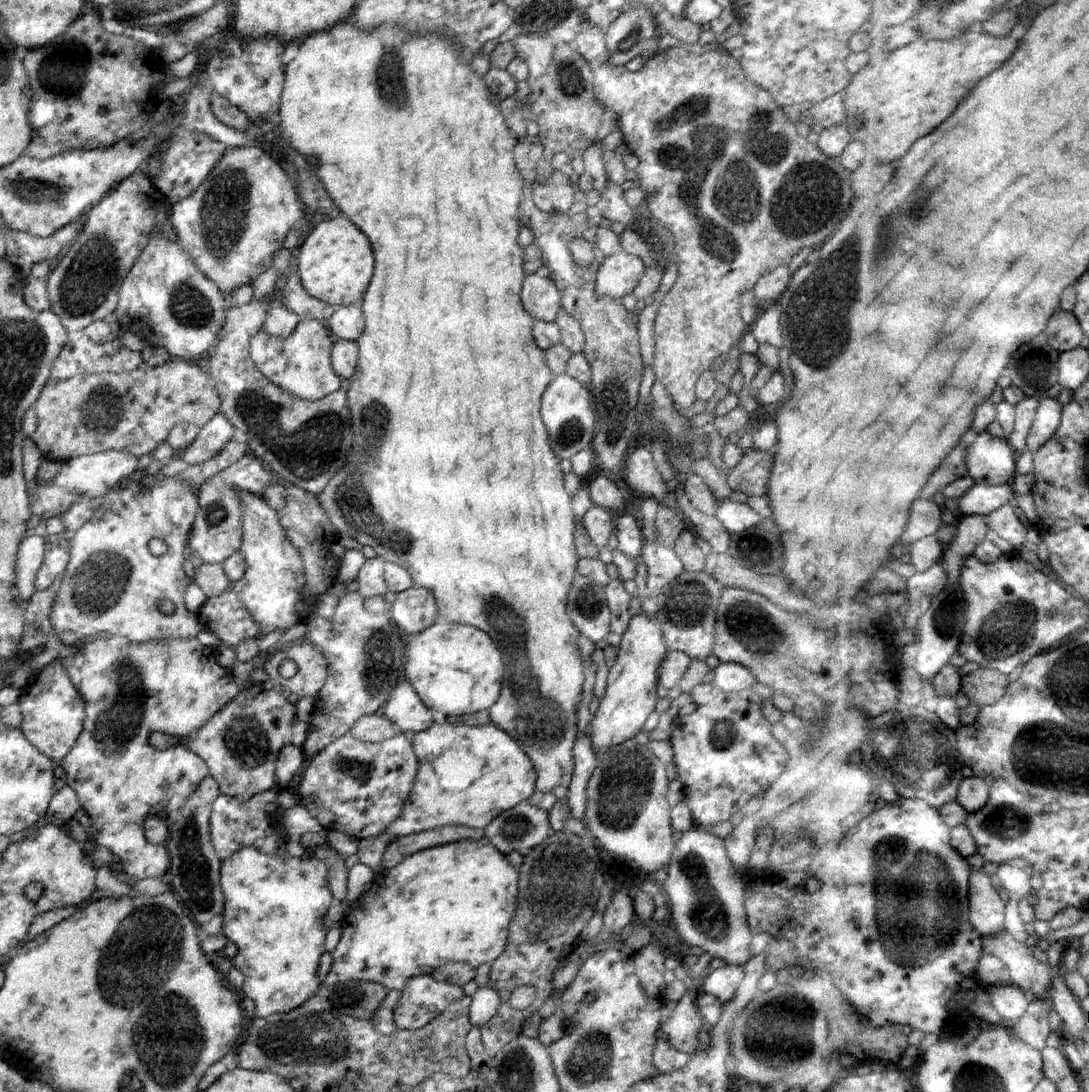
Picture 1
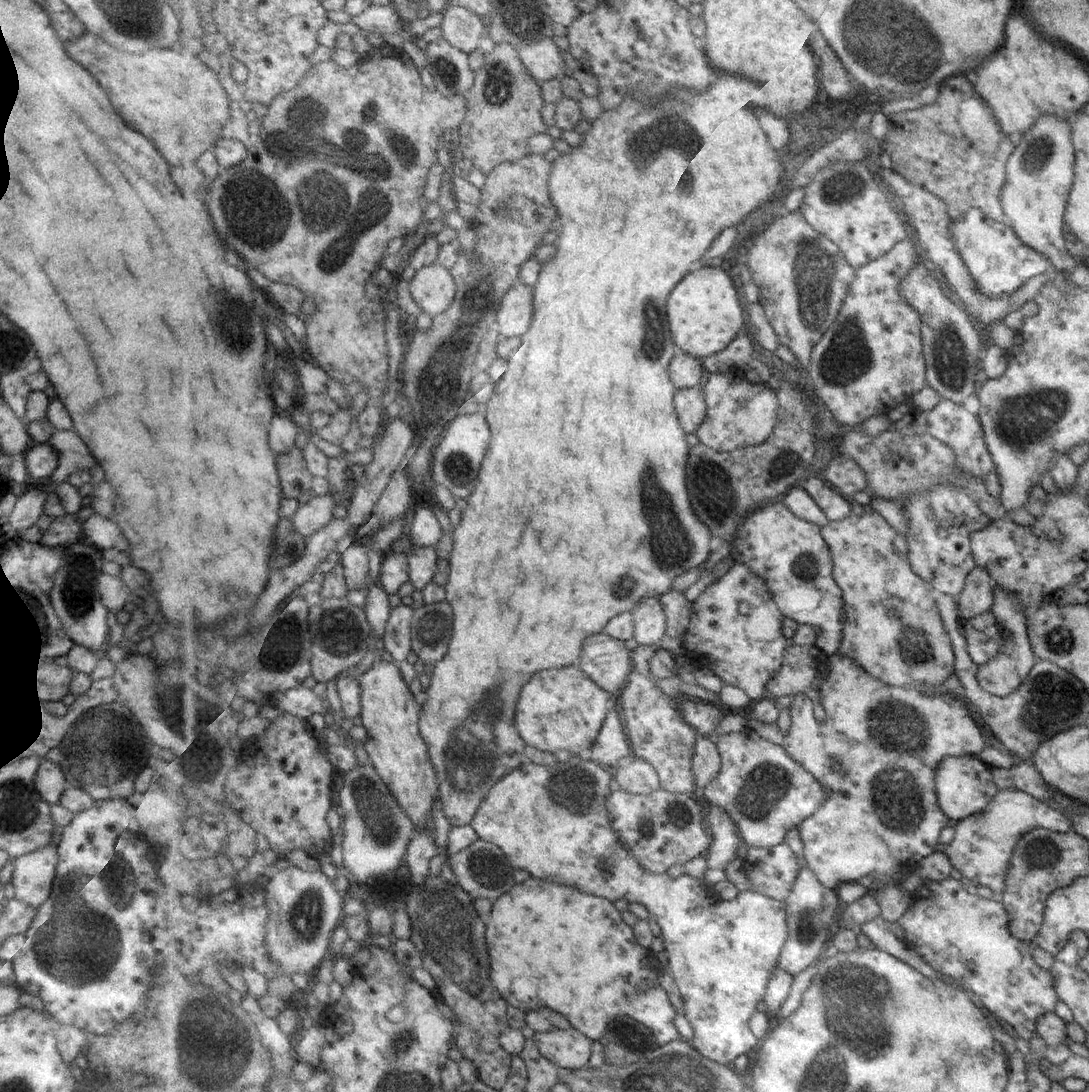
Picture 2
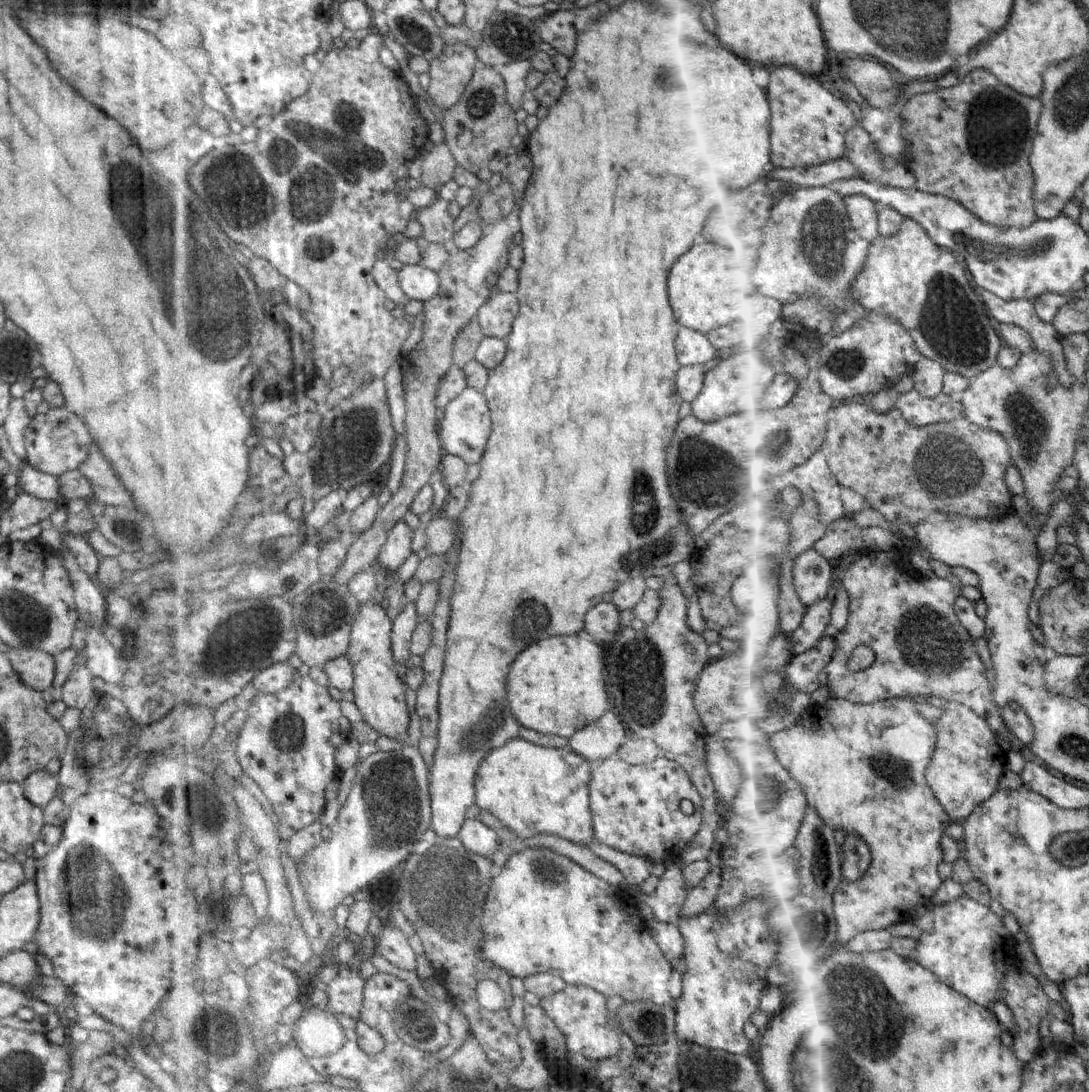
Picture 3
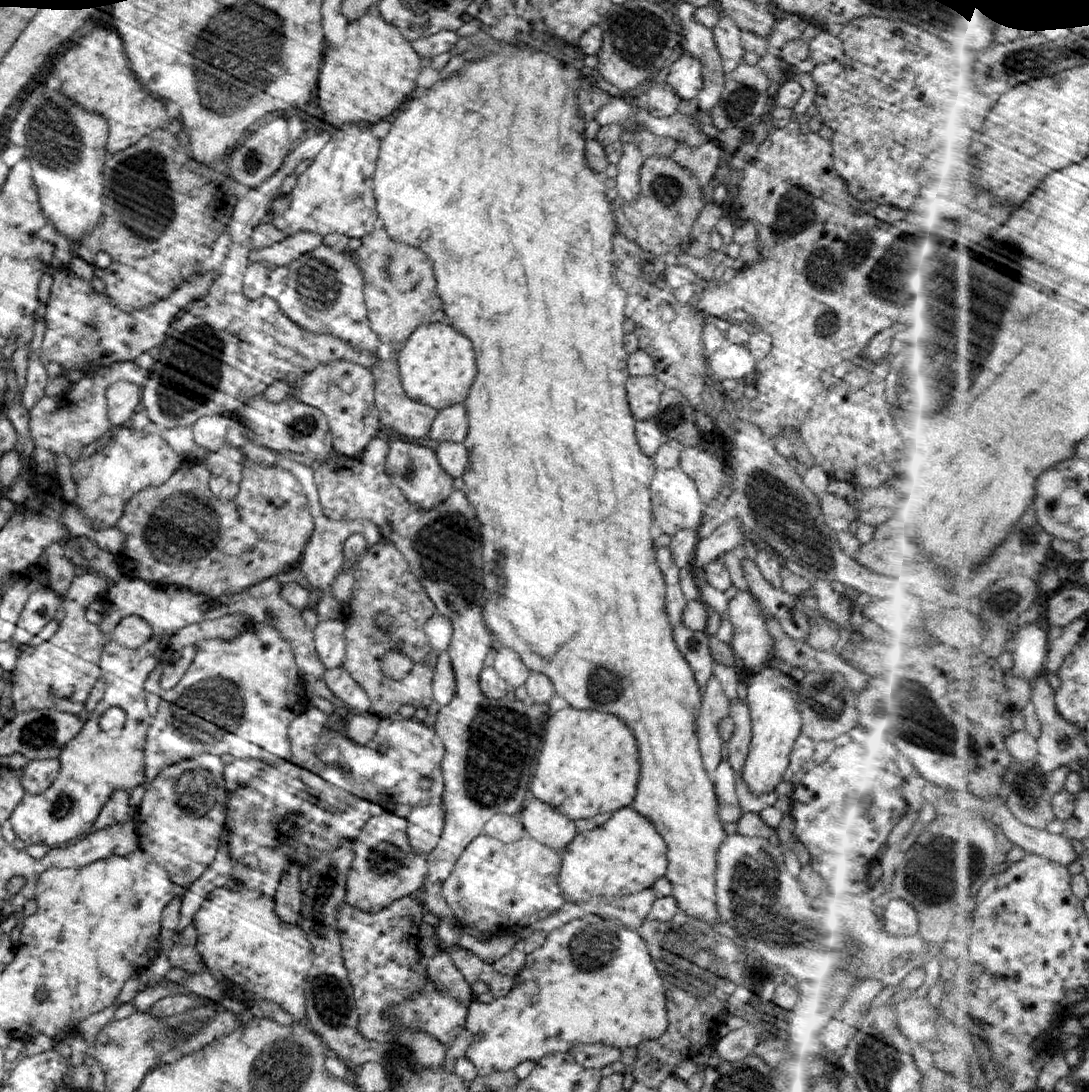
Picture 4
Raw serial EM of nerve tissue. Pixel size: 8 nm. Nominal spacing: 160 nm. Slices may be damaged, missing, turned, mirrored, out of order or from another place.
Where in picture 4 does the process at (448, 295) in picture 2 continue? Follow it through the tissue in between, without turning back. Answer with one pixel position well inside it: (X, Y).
(732, 363)

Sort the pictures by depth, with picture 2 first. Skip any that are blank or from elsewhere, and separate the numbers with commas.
2, 1, 3, 4

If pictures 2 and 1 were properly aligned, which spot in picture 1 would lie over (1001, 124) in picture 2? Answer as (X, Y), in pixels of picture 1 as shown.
(46, 60)

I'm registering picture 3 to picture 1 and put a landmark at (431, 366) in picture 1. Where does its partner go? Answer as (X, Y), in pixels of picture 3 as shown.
(606, 389)

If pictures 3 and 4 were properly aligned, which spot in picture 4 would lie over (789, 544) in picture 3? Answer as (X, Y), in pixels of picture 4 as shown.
(351, 608)

